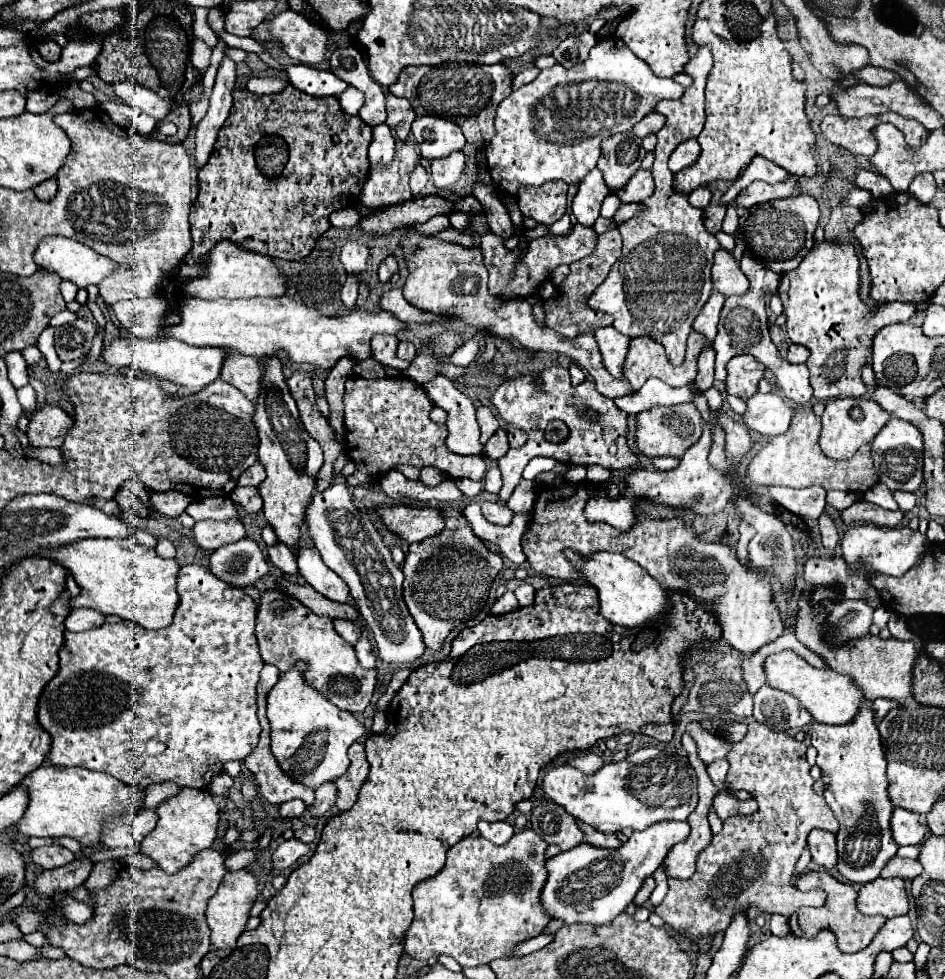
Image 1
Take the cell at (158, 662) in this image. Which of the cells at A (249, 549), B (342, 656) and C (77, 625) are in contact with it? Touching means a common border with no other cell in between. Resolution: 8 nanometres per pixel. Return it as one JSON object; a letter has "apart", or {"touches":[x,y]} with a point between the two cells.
{"A":{"touches":[223,579]},"B":{"touches":[256,637]},"C":{"touches":[85,630]}}

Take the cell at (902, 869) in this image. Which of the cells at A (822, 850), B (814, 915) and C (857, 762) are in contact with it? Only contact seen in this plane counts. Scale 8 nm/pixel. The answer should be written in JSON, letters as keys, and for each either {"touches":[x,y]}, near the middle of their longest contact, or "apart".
{"A":"apart","B":"apart","C":{"touches":[885,864]}}

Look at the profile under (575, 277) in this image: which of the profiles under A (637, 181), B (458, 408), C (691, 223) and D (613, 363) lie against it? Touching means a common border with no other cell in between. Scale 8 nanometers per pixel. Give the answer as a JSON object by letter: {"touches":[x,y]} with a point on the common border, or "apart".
{"A":"apart","B":"apart","C":{"touches":[605,279]},"D":{"touches":[602,327]}}

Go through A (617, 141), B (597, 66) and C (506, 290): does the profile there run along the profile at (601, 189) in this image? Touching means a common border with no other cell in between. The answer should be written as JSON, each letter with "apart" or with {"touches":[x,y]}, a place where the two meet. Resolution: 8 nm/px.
{"A":{"touches":[603,178]},"B":{"touches":[585,174]},"C":{"touches":[584,225]}}

